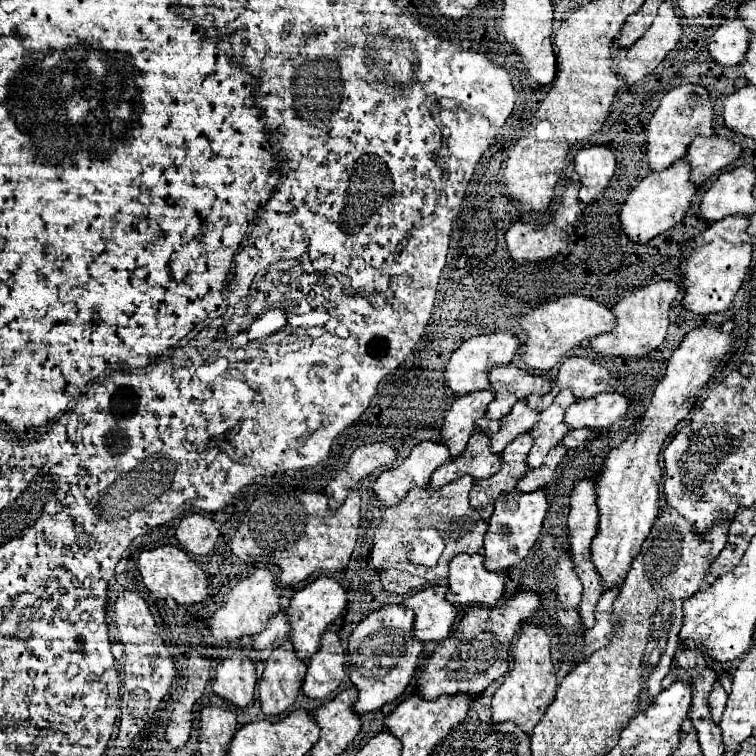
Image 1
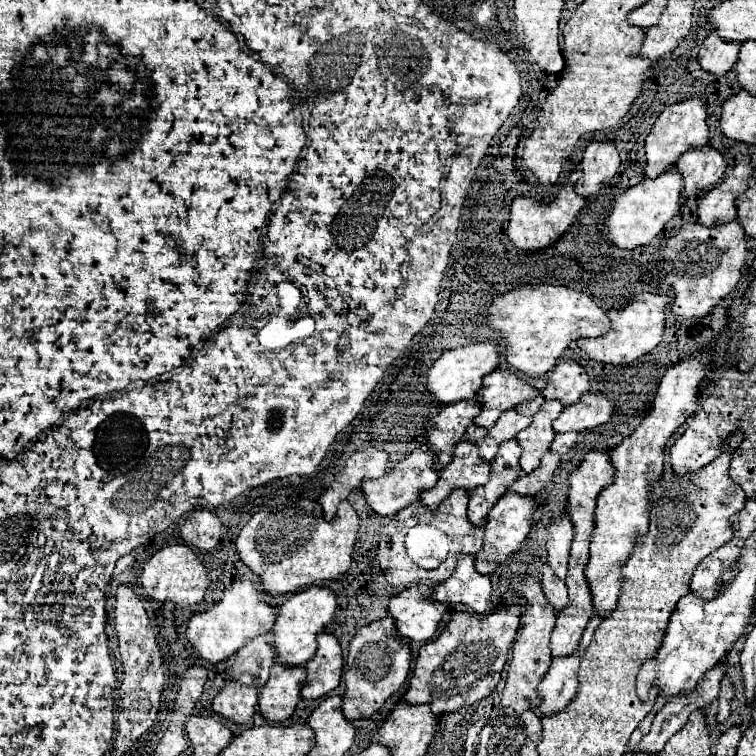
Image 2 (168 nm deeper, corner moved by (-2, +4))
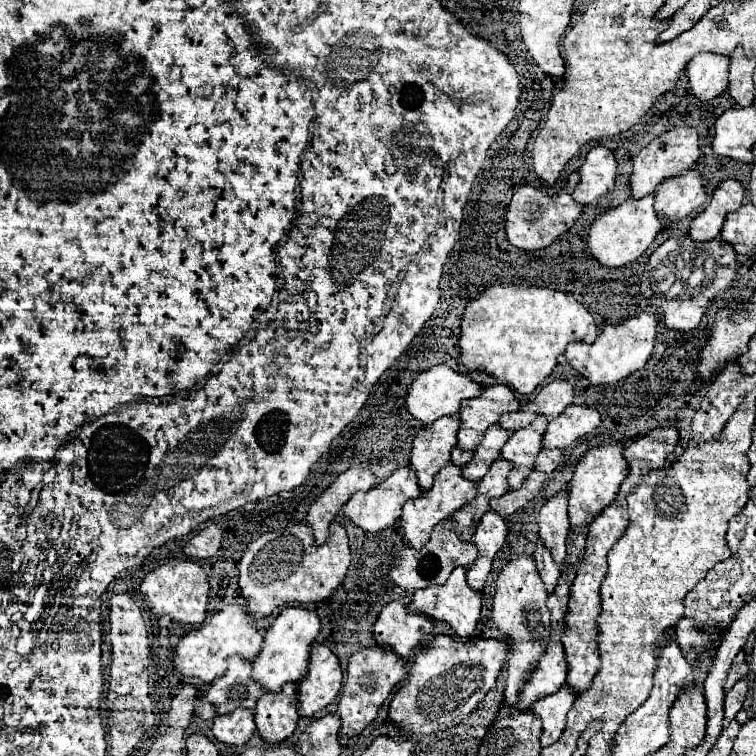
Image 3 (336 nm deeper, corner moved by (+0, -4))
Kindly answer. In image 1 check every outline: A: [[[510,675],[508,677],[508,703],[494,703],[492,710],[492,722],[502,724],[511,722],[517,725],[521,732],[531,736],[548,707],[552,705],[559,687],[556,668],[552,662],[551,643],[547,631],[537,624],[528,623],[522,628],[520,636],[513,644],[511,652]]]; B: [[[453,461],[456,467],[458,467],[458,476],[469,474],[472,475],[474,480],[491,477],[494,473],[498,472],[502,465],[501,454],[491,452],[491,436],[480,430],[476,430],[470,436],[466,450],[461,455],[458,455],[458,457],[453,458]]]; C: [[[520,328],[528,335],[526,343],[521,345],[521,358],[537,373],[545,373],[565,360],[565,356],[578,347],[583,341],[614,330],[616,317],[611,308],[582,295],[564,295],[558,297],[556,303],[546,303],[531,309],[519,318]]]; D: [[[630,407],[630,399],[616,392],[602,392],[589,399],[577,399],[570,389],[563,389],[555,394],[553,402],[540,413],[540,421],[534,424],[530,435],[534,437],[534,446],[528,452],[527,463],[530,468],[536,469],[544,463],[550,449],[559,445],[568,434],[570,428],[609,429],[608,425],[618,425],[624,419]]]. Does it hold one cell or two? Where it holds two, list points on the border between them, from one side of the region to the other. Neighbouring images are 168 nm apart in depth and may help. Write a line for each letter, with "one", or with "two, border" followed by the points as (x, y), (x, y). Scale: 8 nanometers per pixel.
A: one
B: one
C: one
D: two, border (577, 400), (564, 414), (565, 422), (571, 427)

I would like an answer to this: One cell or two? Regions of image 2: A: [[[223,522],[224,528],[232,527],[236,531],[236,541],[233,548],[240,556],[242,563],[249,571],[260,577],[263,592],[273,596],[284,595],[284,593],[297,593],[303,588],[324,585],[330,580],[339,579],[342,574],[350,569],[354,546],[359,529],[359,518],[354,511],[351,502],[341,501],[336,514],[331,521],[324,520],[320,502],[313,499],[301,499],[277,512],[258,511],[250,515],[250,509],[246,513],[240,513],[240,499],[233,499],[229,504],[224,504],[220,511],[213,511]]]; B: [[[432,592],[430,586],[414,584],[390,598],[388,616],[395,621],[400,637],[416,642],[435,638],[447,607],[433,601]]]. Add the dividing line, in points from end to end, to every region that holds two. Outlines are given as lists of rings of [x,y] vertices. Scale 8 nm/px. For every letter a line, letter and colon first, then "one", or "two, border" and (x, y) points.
A: one
B: one

